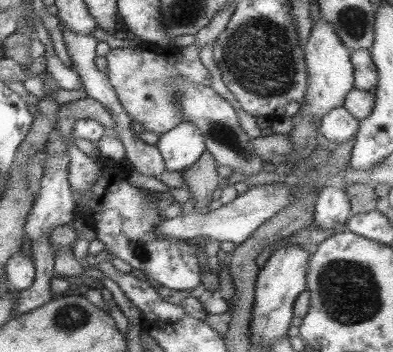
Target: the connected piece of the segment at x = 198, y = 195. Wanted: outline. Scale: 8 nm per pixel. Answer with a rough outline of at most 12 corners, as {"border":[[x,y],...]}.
{"border":[[205,149],[180,173],[193,211],[208,212],[220,181],[213,151]]}

